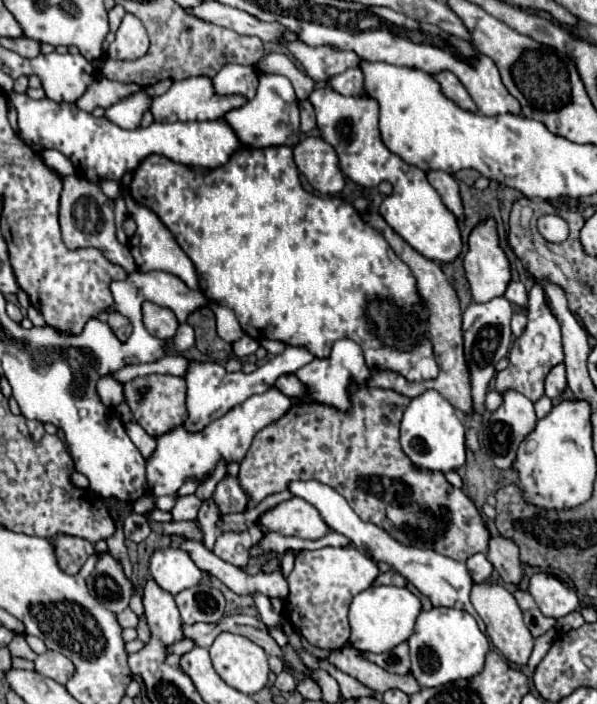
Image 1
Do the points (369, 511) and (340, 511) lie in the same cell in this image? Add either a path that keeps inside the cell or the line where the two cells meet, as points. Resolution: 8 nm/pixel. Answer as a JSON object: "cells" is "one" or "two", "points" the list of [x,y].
{"cells":"two","points":[[295,481],[315,480],[333,487],[335,491],[338,491],[347,499],[353,511],[363,521],[374,523],[399,543],[411,547]]}

